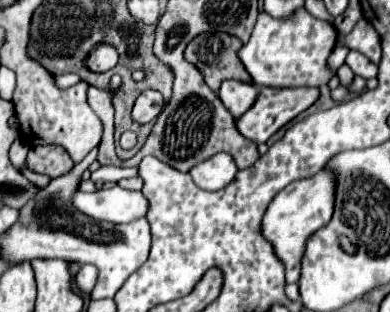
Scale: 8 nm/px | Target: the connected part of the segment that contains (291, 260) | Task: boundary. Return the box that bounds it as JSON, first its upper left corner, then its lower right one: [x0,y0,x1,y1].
[261,170,335,284]

